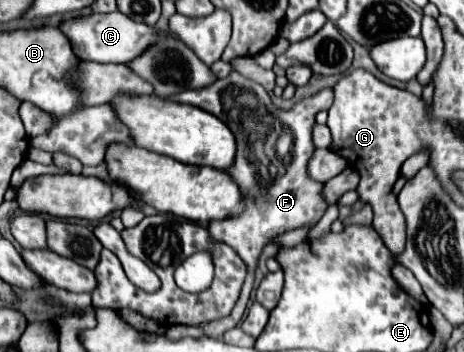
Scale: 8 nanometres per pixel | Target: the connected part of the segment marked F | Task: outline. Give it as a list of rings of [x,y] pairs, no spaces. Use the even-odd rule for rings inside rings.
[[[235,68],[231,74],[223,80],[215,80],[213,84],[199,88],[199,90],[185,90],[181,94],[173,94],[171,100],[181,102],[181,104],[191,104],[197,106],[205,112],[215,114],[219,120],[223,120],[235,138],[239,140],[239,156],[235,158],[237,164],[235,168],[227,170],[231,176],[235,176],[235,182],[247,190],[247,198],[251,198],[251,206],[247,206],[247,214],[241,214],[239,218],[229,218],[227,222],[211,222],[209,224],[209,234],[213,234],[215,240],[229,244],[231,248],[237,250],[237,254],[243,258],[243,262],[249,266],[249,276],[247,282],[243,284],[241,296],[229,316],[223,320],[213,320],[207,322],[207,336],[219,336],[229,328],[235,328],[249,302],[249,294],[253,288],[253,270],[257,266],[257,258],[261,254],[261,248],[271,242],[271,238],[285,234],[295,228],[303,226],[315,226],[321,216],[327,210],[327,200],[323,198],[323,184],[315,182],[309,176],[307,164],[315,152],[313,144],[313,126],[315,126],[315,114],[321,110],[329,110],[333,104],[333,88],[323,88],[321,92],[303,98],[295,102],[289,110],[281,110],[279,106],[273,104],[271,96],[265,92],[265,88],[259,82],[253,82],[245,76],[241,76]],[[253,92],[253,96],[249,96]],[[269,116],[275,120],[275,128],[279,126],[283,132],[289,130],[293,136],[293,146],[291,146],[291,158],[283,160],[277,156],[271,156],[273,152],[273,136],[269,132]]]

